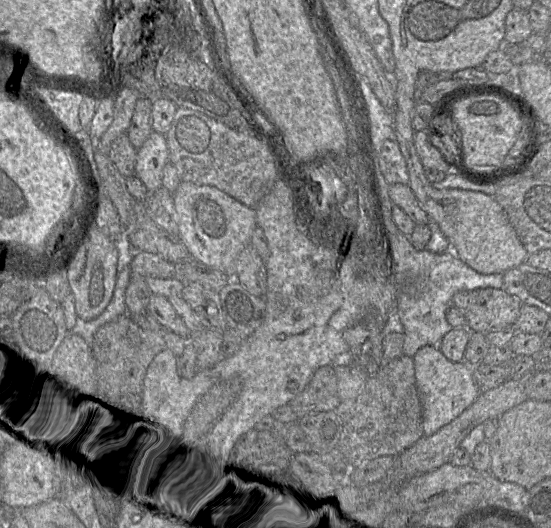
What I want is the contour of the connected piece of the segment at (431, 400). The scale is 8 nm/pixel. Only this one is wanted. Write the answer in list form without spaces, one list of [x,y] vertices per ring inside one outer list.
[[[423,346],[412,357],[415,382],[422,403],[422,436],[430,436],[452,422],[481,393],[473,379],[472,367],[448,360],[438,346]]]

